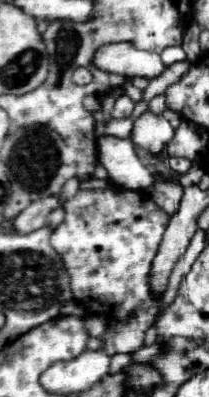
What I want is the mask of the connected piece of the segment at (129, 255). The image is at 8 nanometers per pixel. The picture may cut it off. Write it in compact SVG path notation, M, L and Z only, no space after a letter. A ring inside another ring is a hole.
M119 186L79 190L63 208L65 220L55 228L51 246L61 254L71 276L73 298L109 318L109 328L101 338L109 356L139 350L145 330L153 324L159 308L159 300L149 292L147 276L169 214L145 190L135 192Z

